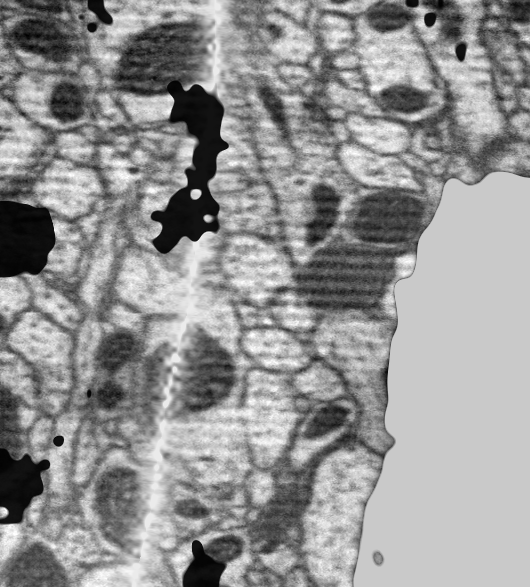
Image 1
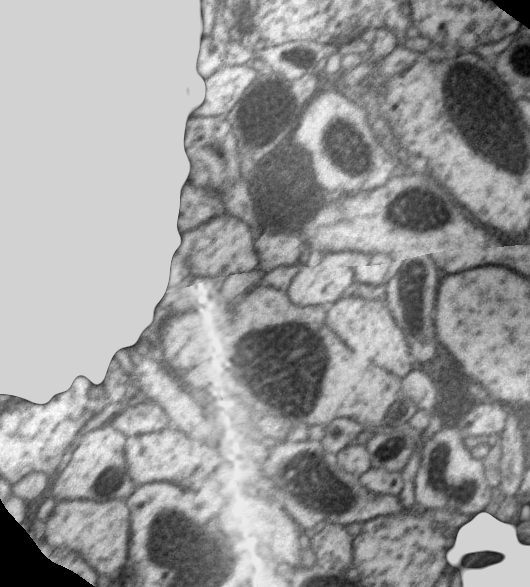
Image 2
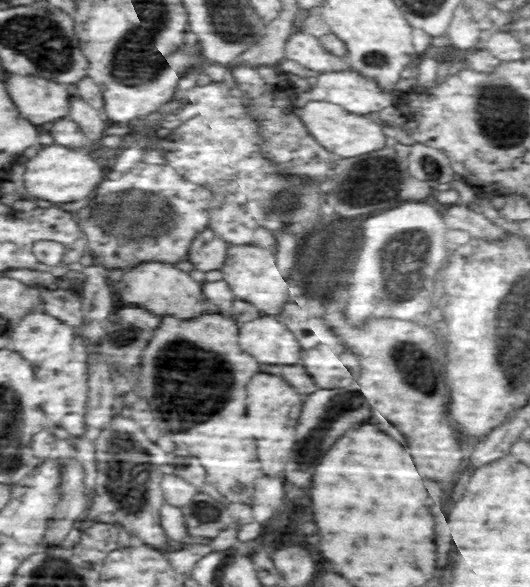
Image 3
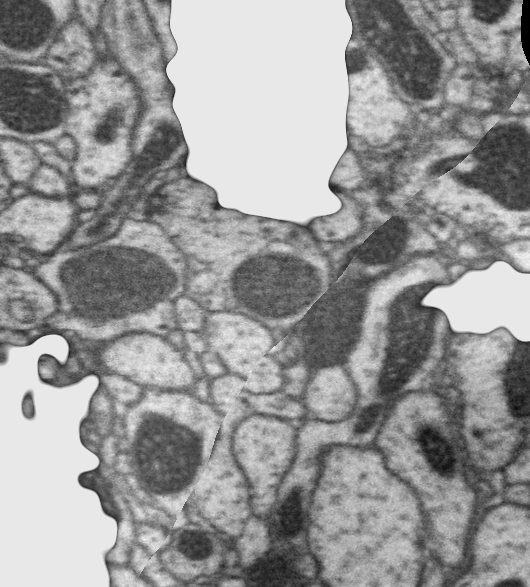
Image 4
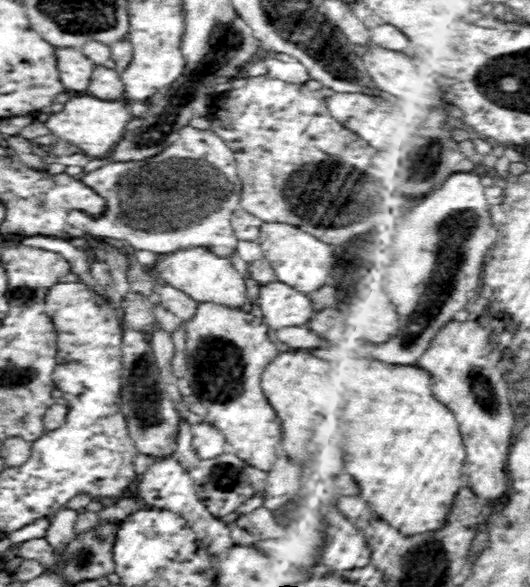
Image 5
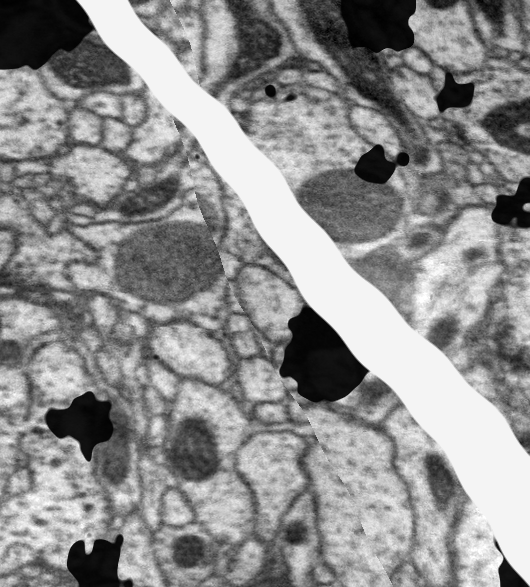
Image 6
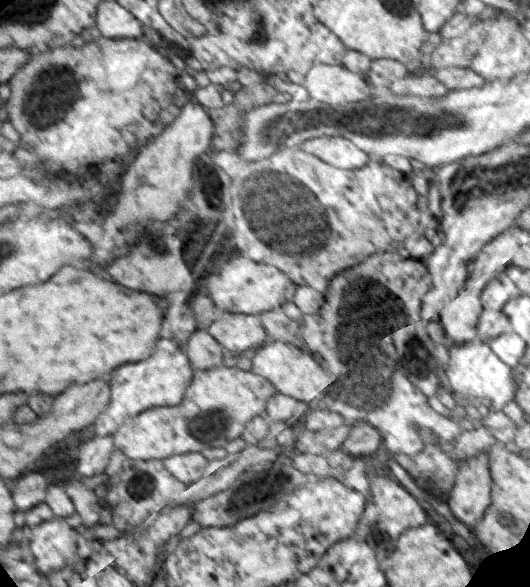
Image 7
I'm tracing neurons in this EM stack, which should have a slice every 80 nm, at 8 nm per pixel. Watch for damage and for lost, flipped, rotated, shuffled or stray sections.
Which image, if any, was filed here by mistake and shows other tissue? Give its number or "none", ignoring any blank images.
none

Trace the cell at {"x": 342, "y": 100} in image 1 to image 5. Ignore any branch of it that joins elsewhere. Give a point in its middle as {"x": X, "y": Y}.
{"x": 343, "y": 15}

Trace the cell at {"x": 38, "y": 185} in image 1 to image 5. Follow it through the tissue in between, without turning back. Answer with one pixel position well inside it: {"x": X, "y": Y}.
{"x": 95, "y": 125}

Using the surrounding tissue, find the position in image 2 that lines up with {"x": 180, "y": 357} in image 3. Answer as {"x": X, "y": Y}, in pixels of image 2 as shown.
{"x": 261, "y": 356}

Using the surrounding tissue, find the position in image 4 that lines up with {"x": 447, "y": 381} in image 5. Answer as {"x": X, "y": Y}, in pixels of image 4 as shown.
{"x": 411, "y": 457}

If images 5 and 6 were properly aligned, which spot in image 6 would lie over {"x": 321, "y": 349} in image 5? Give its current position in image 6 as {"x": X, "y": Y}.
{"x": 299, "y": 426}

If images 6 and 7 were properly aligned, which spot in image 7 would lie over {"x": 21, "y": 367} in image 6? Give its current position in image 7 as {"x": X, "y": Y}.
{"x": 360, "y": 533}

